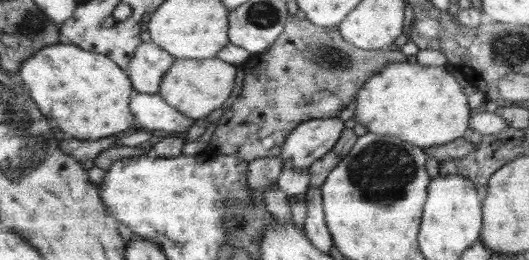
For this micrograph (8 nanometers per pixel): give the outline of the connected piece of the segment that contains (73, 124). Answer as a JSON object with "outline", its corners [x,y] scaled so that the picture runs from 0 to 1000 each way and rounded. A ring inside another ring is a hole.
{"outline":[[[121,158],[76,196],[36,258],[32,304],[51,342],[62,342],[62,388],[78,404],[78,435],[100,458],[115,504],[176,542],[250,496],[253,442],[244,392],[255,354],[242,285],[212,223]]]}

